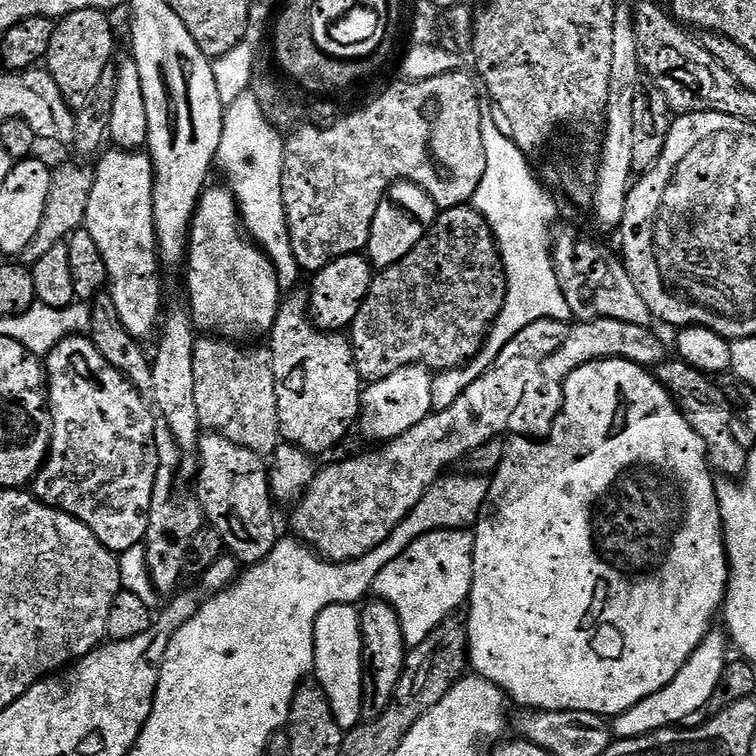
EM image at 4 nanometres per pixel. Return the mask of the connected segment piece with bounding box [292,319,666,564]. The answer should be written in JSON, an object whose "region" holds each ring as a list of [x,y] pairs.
{"region":[[[617,319],[589,320],[587,322],[557,322],[555,320],[538,320],[529,322],[525,328],[519,329],[515,333],[516,336],[505,343],[504,349],[499,352],[495,360],[491,361],[489,372],[484,372],[480,377],[469,379],[466,390],[462,390],[462,394],[457,400],[452,402],[450,406],[432,411],[426,418],[422,418],[422,422],[418,422],[418,426],[414,426],[414,430],[406,430],[406,434],[402,434],[398,438],[381,443],[373,452],[364,452],[361,456],[352,456],[349,460],[340,460],[337,464],[328,464],[319,469],[312,484],[305,489],[303,495],[295,501],[296,509],[292,512],[292,528],[295,539],[305,543],[313,552],[321,555],[326,560],[331,560],[334,564],[344,564],[347,560],[357,560],[362,558],[370,550],[374,550],[382,542],[386,542],[386,538],[390,538],[390,534],[400,525],[406,518],[406,514],[410,514],[410,510],[414,510],[414,506],[418,506],[418,502],[429,490],[436,485],[436,481],[441,479],[449,471],[451,464],[456,464],[460,459],[471,457],[473,454],[479,453],[484,445],[493,443],[519,416],[532,416],[536,412],[536,408],[543,406],[547,400],[563,397],[564,383],[568,380],[568,376],[574,370],[578,370],[583,364],[588,364],[592,360],[625,360],[626,362],[634,362],[642,368],[649,370],[655,369],[664,363],[666,353],[664,353],[664,344],[658,337],[652,333],[653,329],[649,326],[633,326],[630,322],[618,322]]]}

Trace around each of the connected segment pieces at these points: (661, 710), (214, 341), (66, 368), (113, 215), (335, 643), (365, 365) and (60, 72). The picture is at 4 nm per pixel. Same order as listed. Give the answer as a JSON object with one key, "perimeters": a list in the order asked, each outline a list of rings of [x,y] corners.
{"perimeters":[[[[719,630],[709,632],[698,646],[698,650],[694,650],[686,666],[682,666],[682,670],[678,670],[676,677],[662,690],[658,690],[658,694],[650,694],[650,698],[638,702],[638,706],[634,706],[629,712],[623,712],[621,716],[615,717],[611,721],[613,733],[622,740],[638,738],[651,732],[661,732],[664,728],[683,725],[691,721],[688,719],[695,712],[702,711],[711,702],[712,695],[721,691],[724,672],[730,663],[730,657],[728,657],[730,640],[723,631],[720,632]]],[[[221,338],[197,339],[194,346],[194,402],[198,402],[198,418],[205,429],[219,432],[230,442],[238,442],[238,446],[246,446],[246,450],[268,458],[282,443],[272,353],[267,347],[246,347],[250,346]]],[[[84,334],[67,336],[58,342],[46,356],[46,371],[48,407],[52,414],[52,451],[36,475],[36,499],[85,524],[94,538],[98,538],[98,542],[111,552],[119,554],[136,544],[143,544],[160,476],[160,459],[156,449],[158,420],[145,393],[108,362],[96,343]]],[[[111,150],[100,160],[100,165],[95,165],[94,179],[92,182],[92,190],[90,192],[90,202],[86,208],[84,215],[84,224],[89,234],[94,238],[94,242],[98,242],[98,250],[102,254],[102,260],[106,262],[106,270],[108,271],[108,288],[110,294],[114,298],[114,306],[118,306],[118,314],[122,317],[122,326],[126,326],[126,330],[131,336],[137,338],[145,338],[156,328],[156,323],[160,320],[160,268],[162,269],[162,261],[158,255],[158,245],[156,243],[156,219],[154,218],[154,206],[152,205],[152,185],[154,177],[152,174],[151,159],[143,151],[126,152],[123,150]]],[[[331,604],[314,622],[314,680],[326,694],[338,726],[345,730],[357,728],[366,716],[366,653],[360,613],[355,604]]],[[[468,204],[457,208],[445,208],[437,215],[436,221],[432,223],[426,235],[420,239],[418,246],[414,246],[414,250],[410,250],[410,254],[406,254],[406,258],[402,258],[394,266],[377,271],[373,275],[370,290],[362,302],[362,310],[358,310],[358,318],[354,318],[350,329],[356,368],[360,371],[361,377],[368,382],[386,378],[390,374],[394,374],[394,370],[402,370],[408,364],[423,364],[425,368],[435,370],[437,373],[449,372],[451,368],[463,368],[469,363],[467,360],[481,355],[488,339],[488,333],[492,331],[492,325],[501,319],[507,302],[508,275],[504,273],[504,262],[501,249],[498,247],[498,237],[492,227],[488,225],[488,220],[475,206]]],[[[102,8],[74,10],[69,16],[59,17],[54,38],[50,41],[50,50],[46,57],[47,71],[64,91],[65,97],[92,96],[96,88],[101,87],[104,71],[112,60],[112,51],[116,48],[116,36],[112,33],[112,20]]]]}

